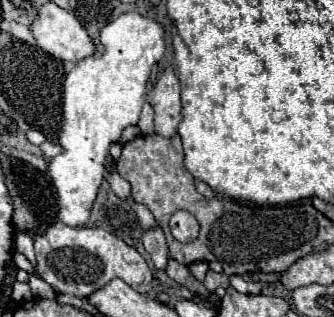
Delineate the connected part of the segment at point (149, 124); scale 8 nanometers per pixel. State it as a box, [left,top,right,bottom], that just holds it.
[139,104,153,134]

